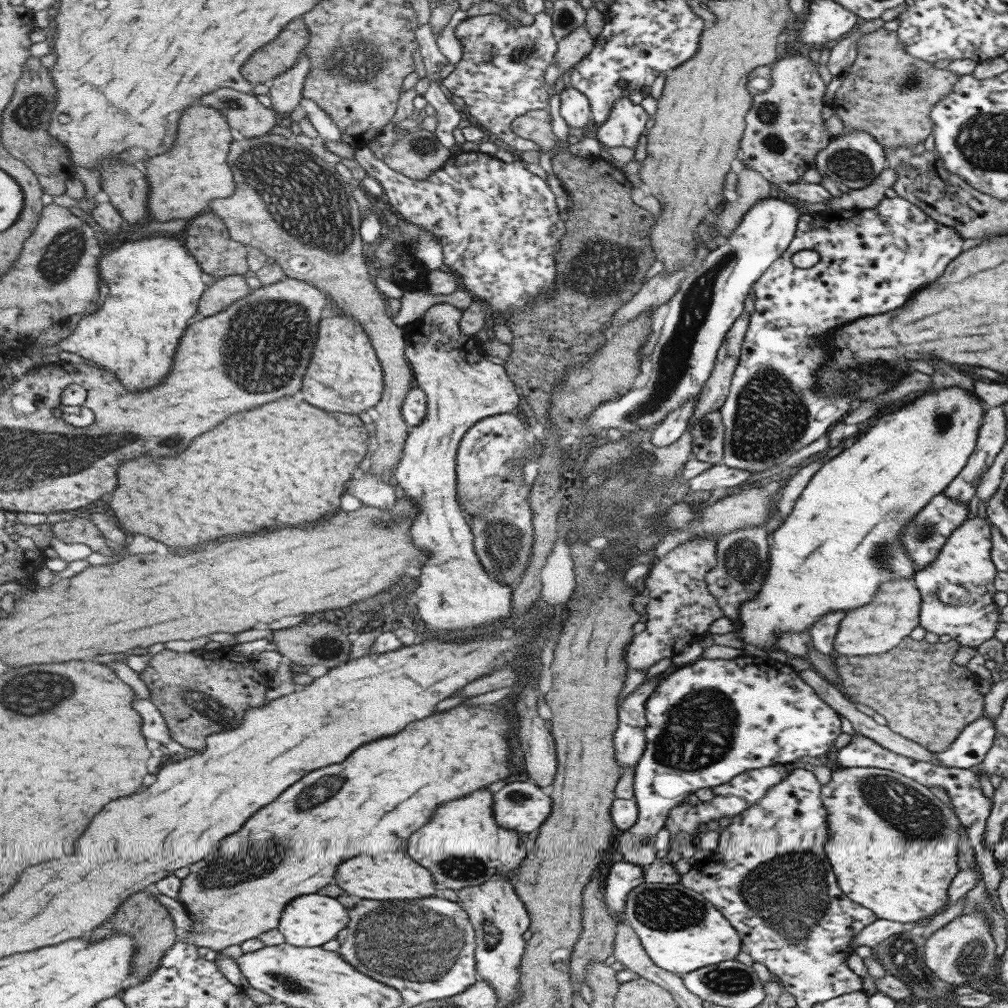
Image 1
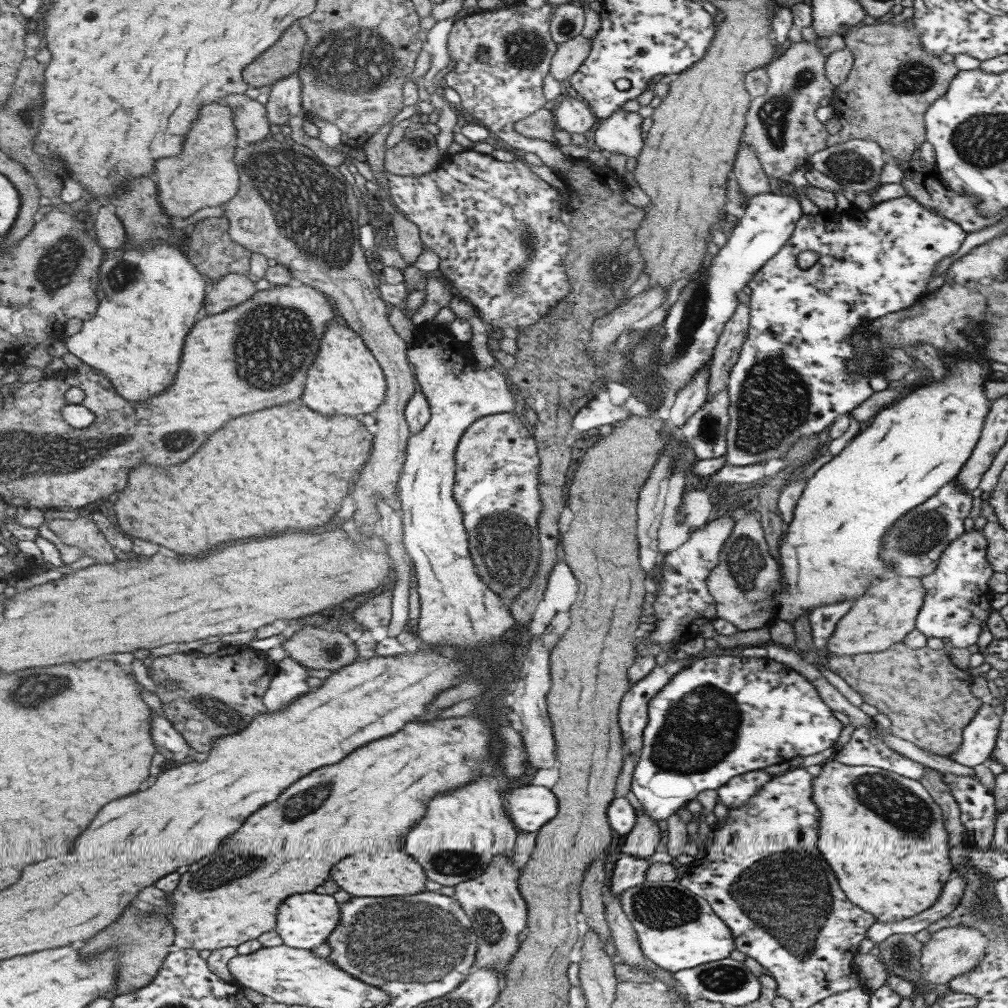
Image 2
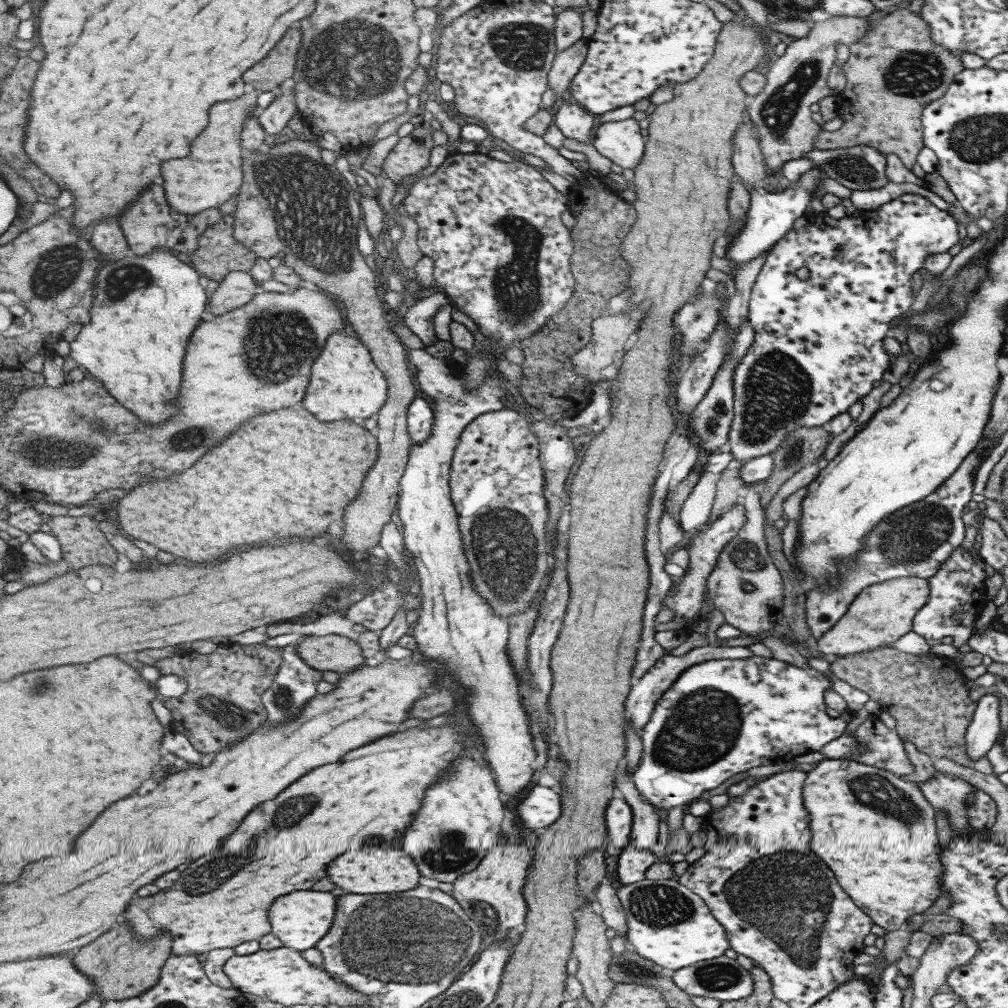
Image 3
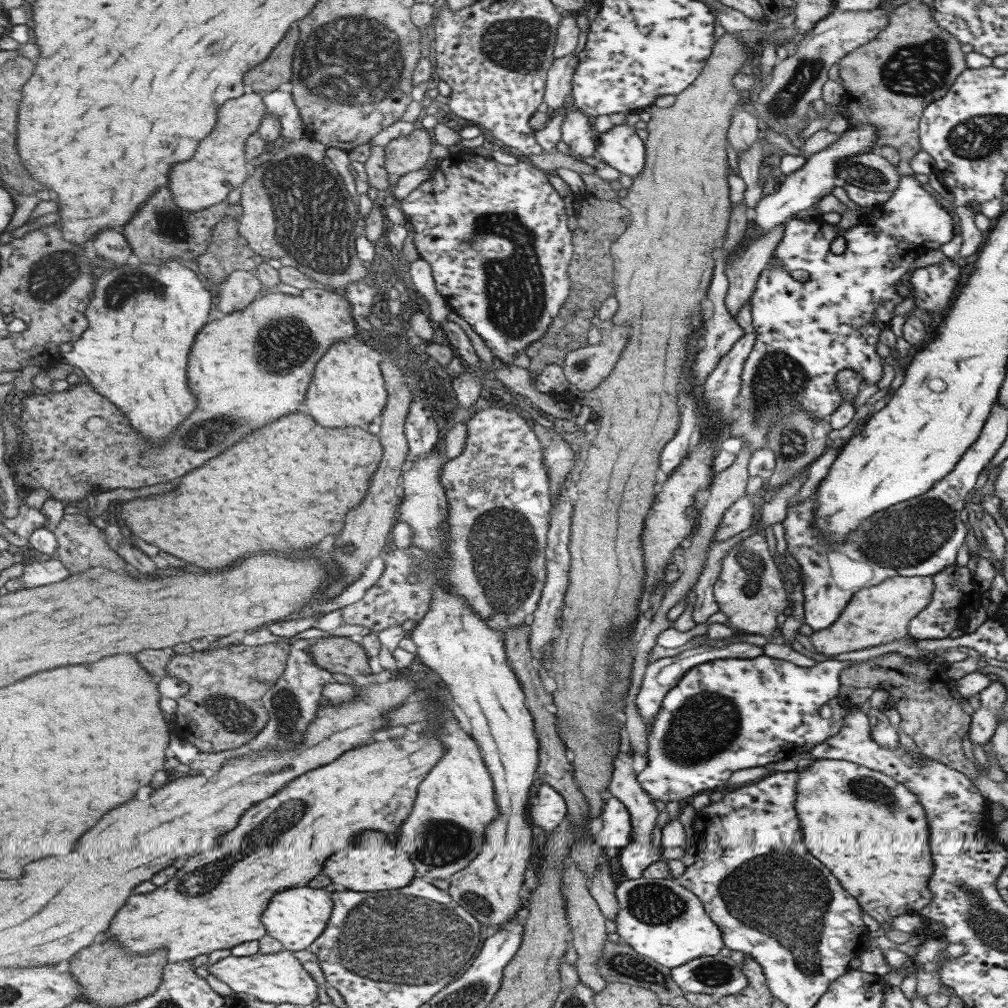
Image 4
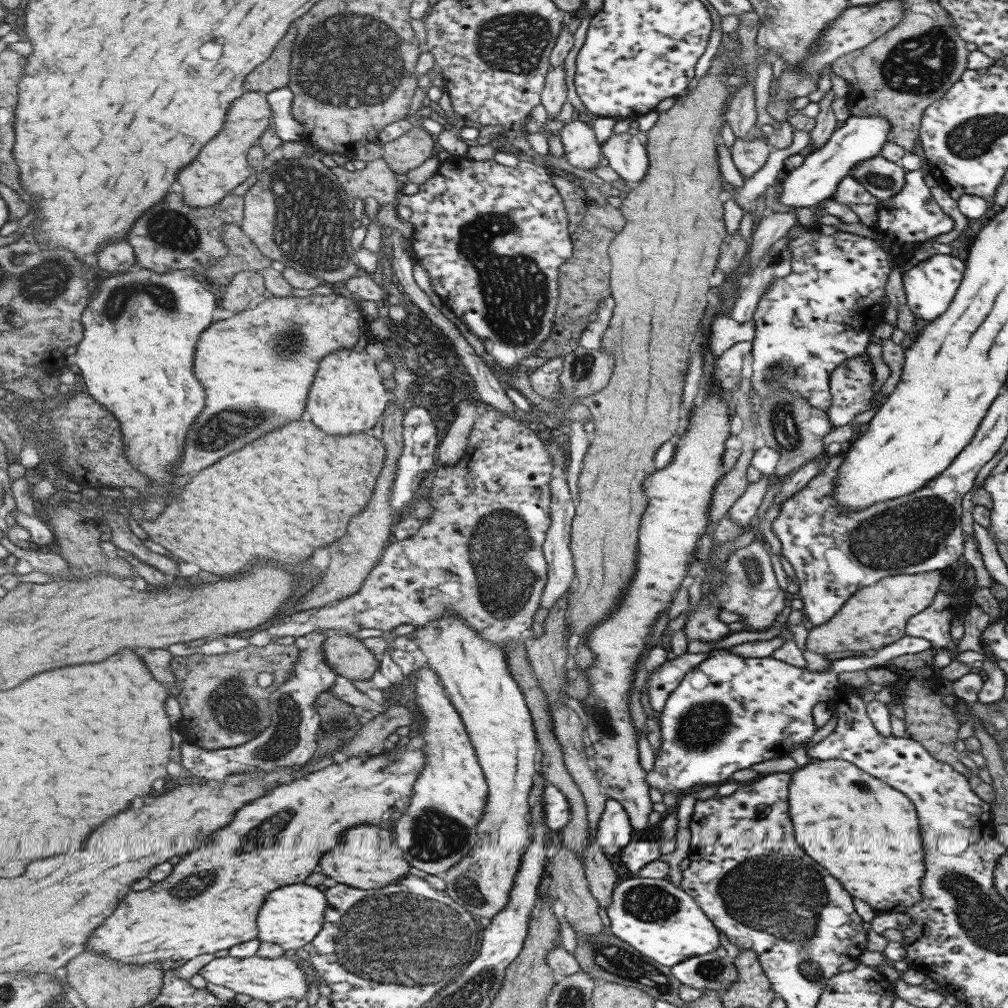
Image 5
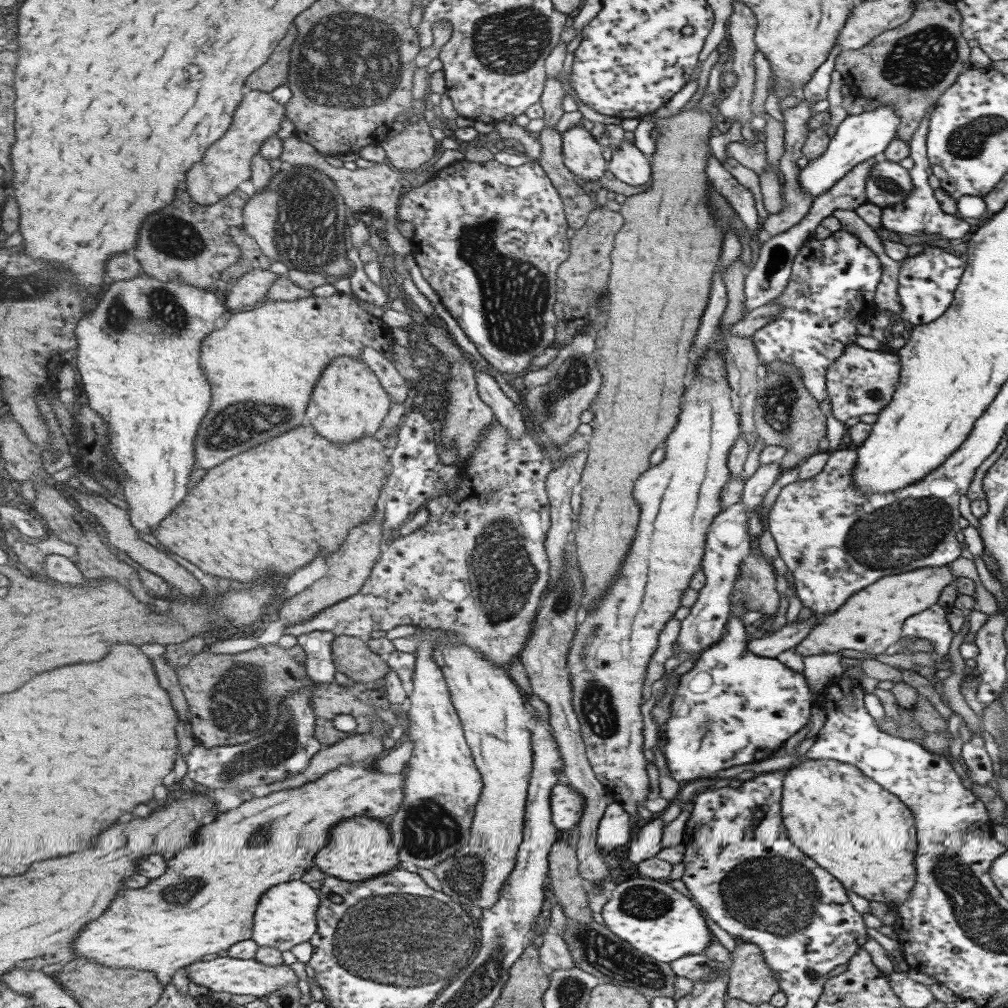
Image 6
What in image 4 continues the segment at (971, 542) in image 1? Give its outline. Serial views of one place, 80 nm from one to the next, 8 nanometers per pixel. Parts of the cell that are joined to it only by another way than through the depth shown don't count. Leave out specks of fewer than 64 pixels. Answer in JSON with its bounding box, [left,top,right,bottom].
[907,562,983,641]

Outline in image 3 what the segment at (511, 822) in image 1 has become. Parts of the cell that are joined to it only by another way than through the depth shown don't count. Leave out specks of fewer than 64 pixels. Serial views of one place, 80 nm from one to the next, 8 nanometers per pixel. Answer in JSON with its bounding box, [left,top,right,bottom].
[519,784,562,834]

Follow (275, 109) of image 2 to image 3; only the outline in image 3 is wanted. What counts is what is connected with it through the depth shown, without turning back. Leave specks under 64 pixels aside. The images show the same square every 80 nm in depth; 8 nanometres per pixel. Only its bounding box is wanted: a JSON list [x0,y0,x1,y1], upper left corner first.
[258,87,299,139]

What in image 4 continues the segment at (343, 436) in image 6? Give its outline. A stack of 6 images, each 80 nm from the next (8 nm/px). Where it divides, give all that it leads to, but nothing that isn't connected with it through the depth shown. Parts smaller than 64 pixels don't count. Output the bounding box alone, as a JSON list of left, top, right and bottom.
[307,341,390,428]

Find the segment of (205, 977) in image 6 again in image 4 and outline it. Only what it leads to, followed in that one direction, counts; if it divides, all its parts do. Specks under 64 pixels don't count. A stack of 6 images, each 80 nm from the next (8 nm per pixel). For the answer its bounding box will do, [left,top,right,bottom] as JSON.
[207,949,319,1006]

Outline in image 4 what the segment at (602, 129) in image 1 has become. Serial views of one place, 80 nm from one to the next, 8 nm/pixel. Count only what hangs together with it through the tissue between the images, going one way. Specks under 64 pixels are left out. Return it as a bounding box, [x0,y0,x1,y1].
[595,123,645,180]

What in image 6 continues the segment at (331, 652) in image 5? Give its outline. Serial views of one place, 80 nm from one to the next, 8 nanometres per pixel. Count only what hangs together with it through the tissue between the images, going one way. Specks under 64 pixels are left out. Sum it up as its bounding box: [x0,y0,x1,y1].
[334,637,392,684]

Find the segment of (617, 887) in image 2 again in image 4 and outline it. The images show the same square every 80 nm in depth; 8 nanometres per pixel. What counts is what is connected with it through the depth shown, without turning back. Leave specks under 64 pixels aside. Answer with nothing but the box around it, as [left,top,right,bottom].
[618,842,661,880]

